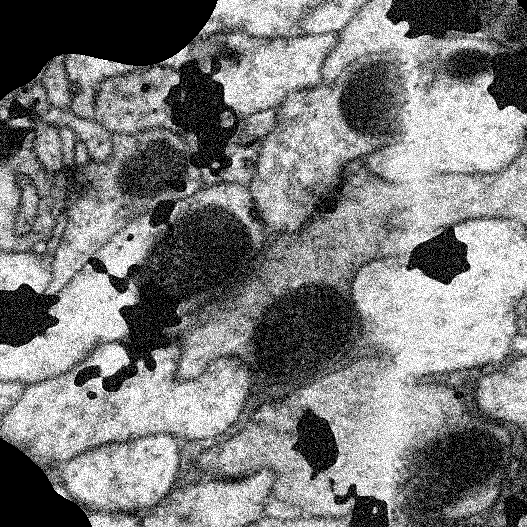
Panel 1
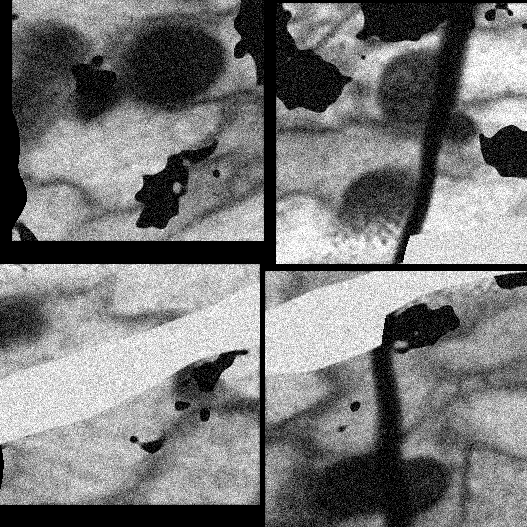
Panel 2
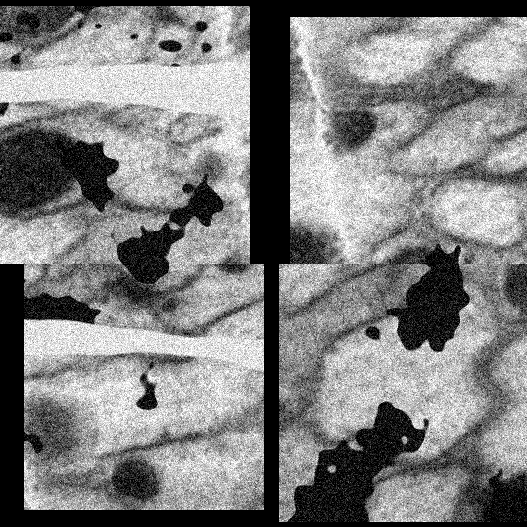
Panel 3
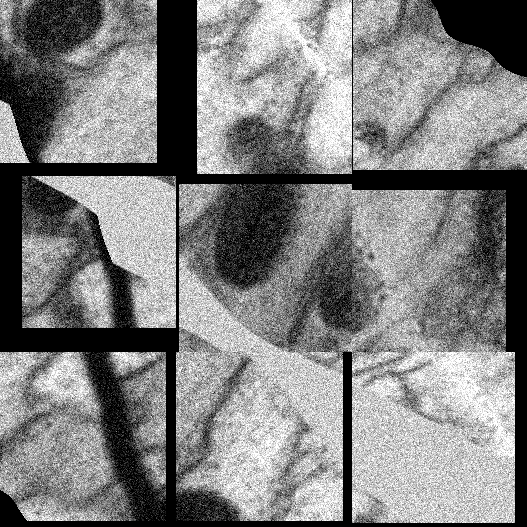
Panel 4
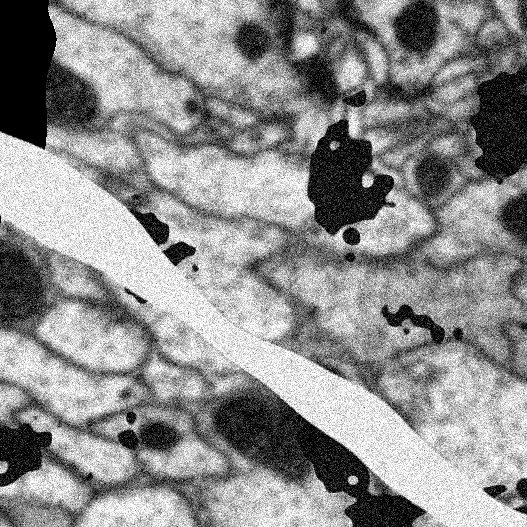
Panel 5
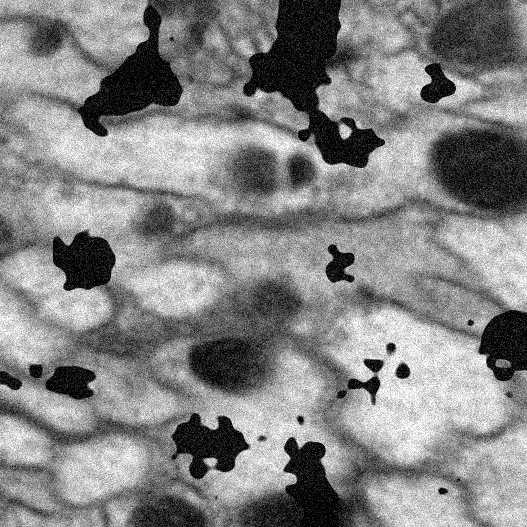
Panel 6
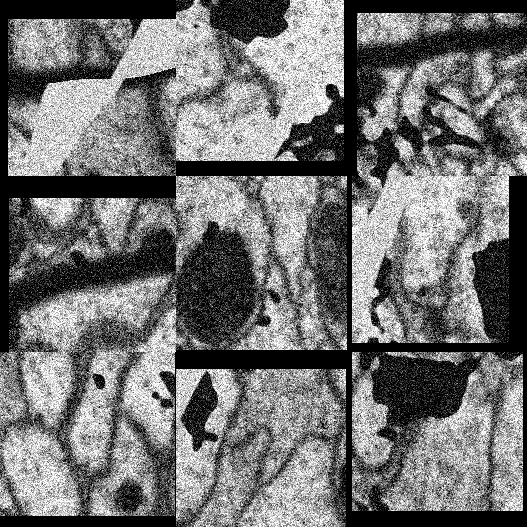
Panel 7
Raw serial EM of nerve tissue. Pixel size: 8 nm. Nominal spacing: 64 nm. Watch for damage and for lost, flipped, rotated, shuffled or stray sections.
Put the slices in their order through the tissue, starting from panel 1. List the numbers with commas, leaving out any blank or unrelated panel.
1, 2, 4, 3, 6, 7, 5

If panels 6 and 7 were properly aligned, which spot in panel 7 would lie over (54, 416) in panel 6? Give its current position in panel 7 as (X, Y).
(82, 413)

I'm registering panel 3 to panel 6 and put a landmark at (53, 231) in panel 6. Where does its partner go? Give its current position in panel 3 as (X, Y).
(236, 488)

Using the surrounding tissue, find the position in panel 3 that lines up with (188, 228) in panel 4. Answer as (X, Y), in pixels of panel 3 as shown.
(514, 343)

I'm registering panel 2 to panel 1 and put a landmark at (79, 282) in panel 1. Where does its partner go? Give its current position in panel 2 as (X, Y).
(481, 34)

